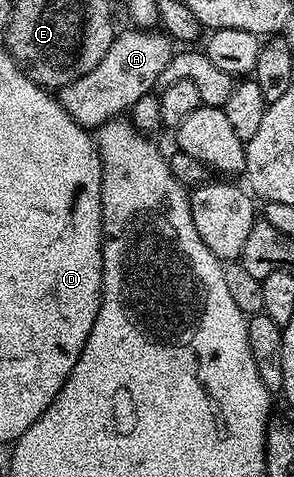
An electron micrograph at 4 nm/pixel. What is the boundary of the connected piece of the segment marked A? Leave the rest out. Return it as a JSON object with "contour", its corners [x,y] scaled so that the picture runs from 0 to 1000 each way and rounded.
{"contour":[[[435,57],[425,69],[422,63],[398,67],[395,75],[381,80],[374,107],[361,107],[347,132],[333,132],[333,140],[320,140],[320,149],[306,149],[293,157],[241,170],[194,193],[194,212],[238,241],[245,254],[303,275],[323,275],[344,262],[354,262],[357,256],[432,239],[422,235],[446,220],[469,218],[503,193],[520,193],[531,187],[537,157],[551,157],[551,147],[565,140],[565,132],[578,132],[588,109],[588,88],[554,67],[493,65],[480,59]]]}

